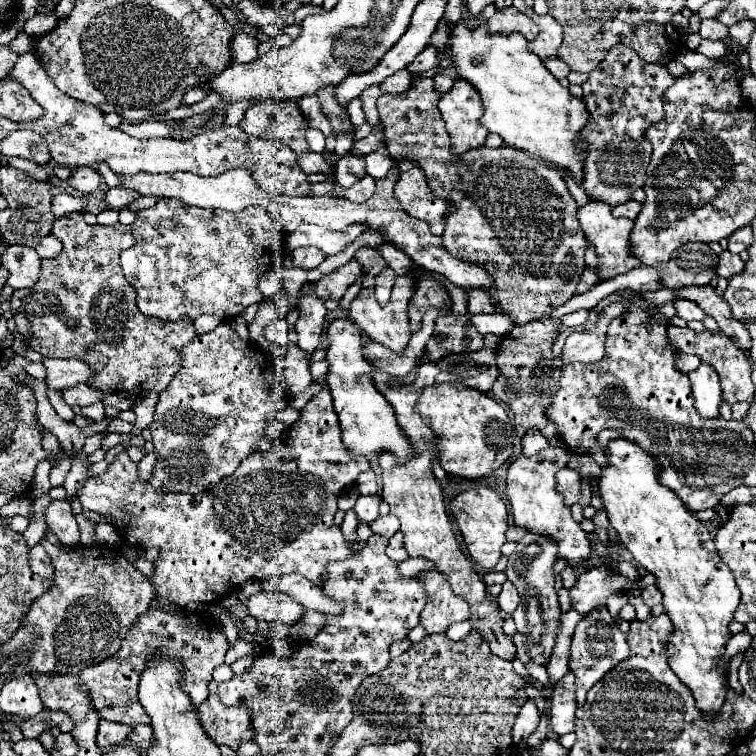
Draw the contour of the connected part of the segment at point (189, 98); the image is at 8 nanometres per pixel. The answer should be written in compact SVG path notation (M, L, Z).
M202 86L202 88L194 88L194 90L188 90L188 92L184 94L184 98L182 98L182 106L192 106L192 104L200 102L200 100L206 96L206 92L208 92L206 86Z

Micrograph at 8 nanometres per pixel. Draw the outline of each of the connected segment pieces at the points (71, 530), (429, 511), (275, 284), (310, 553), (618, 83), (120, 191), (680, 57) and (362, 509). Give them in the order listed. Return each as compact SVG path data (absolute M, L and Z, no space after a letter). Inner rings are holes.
M52 500L50 506L44 510L48 532L56 534L56 538L64 546L72 546L80 542L80 530L68 500Z
M422 360L414 370L418 372L414 386L400 386L400 384L392 382L392 388L382 392L384 398L396 410L398 426L412 440L412 444L416 444L416 448L418 448L416 458L410 458L404 464L396 464L392 460L392 456L386 456L386 454L378 456L378 462L382 468L382 486L384 486L382 500L390 504L390 514L394 514L400 520L400 526L402 526L400 530L404 534L404 548L408 550L408 556L420 556L420 558L434 562L434 570L446 576L454 594L462 596L470 604L470 612L472 612L470 620L474 620L474 628L482 634L484 642L488 642L490 652L504 658L504 660L514 660L516 646L512 642L512 636L504 634L504 630L502 630L502 622L504 622L502 612L500 612L496 600L486 592L486 584L484 584L482 576L478 572L474 572L472 562L468 560L468 556L462 554L460 544L454 536L450 518L446 514L440 484L436 480L436 476L432 474L432 460L436 458L436 440L432 440L432 434L430 434L432 430L414 412L414 404L416 404L418 396L422 394L422 390L434 384L434 378L438 374L438 366L428 360Z
M266 272L262 278L260 278L260 290L266 298L274 298L276 292L280 290L280 282L276 278L274 272Z
M322 390L302 408L300 420L290 426L286 442L276 444L270 452L252 452L252 456L248 456L248 460L244 460L232 476L220 480L212 492L204 492L200 496L168 494L158 498L156 490L138 478L136 464L126 452L122 452L108 472L84 482L78 490L78 498L86 510L108 516L122 538L132 546L160 550L158 562L154 562L154 574L148 580L154 584L158 598L184 608L188 602L220 600L220 596L246 580L280 578L292 572L298 572L310 582L322 586L326 580L324 564L330 560L346 560L354 552L346 544L340 528L334 524L334 514L338 510L336 498L344 486L354 484L358 474L368 468L370 464L364 456L352 458L344 448L332 396L328 390Z
M614 46L604 64L594 68L588 80L582 84L582 100L588 104L590 120L584 128L584 140L588 140L588 156L584 162L584 192L596 196L610 206L624 204L632 198L632 192L644 184L646 166L650 162L652 144L648 144L644 132L660 120L664 114L660 96L674 84L674 76L660 64L648 64L632 52L632 48Z
M110 188L106 192L106 200L114 206L114 208L122 208L126 206L128 202L134 202L138 200L142 194L136 192L136 190L126 190L126 188Z
M684 50L684 52L680 52L680 54L676 54L674 56L678 62L682 62L688 70L696 70L696 68L712 68L716 62L712 60L712 58L706 58L706 56L702 56L702 54L694 54L694 52L690 52L690 50Z
M360 496L356 506L354 506L354 512L356 512L356 518L358 518L358 524L372 524L376 518L378 518L378 506L380 506L380 496Z

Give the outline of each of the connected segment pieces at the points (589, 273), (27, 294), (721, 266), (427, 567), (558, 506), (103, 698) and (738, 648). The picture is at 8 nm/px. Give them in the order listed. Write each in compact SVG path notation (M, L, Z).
M586 266L586 268L584 268L584 272L582 272L582 278L580 278L580 284L578 284L578 294L586 292L588 288L592 288L598 280L600 280L600 278L598 278L596 270L594 270L594 268L590 268L590 266Z
M72 212L54 222L52 234L62 242L62 252L56 258L42 260L40 280L28 290L16 290L12 294L12 308L22 312L32 330L30 330L30 348L40 352L46 358L78 358L86 362L94 376L90 386L102 394L110 392L128 392L128 394L160 394L172 376L176 376L180 366L180 348L196 338L194 320L160 320L144 316L136 306L136 294L130 282L124 278L118 264L120 252L134 246L134 234L130 226L88 226L82 220L82 212Z
M724 250L718 258L720 260L718 260L716 272L722 278L732 278L732 276L736 276L736 274L740 274L744 270L744 262L740 260L740 256L738 254L732 254L730 250Z
M406 558L398 564L398 572L400 572L400 578L414 578L420 572L432 572L432 564L420 558Z
M524 456L510 464L506 492L512 504L512 518L516 526L550 538L558 546L558 558L566 560L572 568L580 568L586 566L590 560L590 544L586 532L580 528L578 522L572 520L570 508L562 502L562 496L556 490L556 466L558 464L552 460Z
M152 600L148 610L138 616L134 626L122 640L120 650L114 656L106 658L104 662L80 672L80 688L88 692L92 708L96 710L98 718L128 726L150 724L148 714L138 702L140 676L148 668L150 658L162 655L182 661L182 670L184 670L182 688L190 696L190 702L198 708L208 698L208 682L212 680L214 668L224 664L226 650L228 650L228 640L214 618L174 608L162 610L156 606L156 600Z
M748 632L734 634L734 636L728 640L728 646L726 646L726 652L724 652L722 660L720 660L720 666L726 666L726 668L728 668L728 660L730 660L732 656L736 656L738 652L744 652L744 650L748 650L750 642L752 642L752 636L750 636Z

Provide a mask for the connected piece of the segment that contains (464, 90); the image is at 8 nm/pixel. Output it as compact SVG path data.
M458 78L452 90L438 102L438 110L450 136L452 154L458 156L484 144L488 134L488 130L480 124L484 104L478 90L468 80Z

